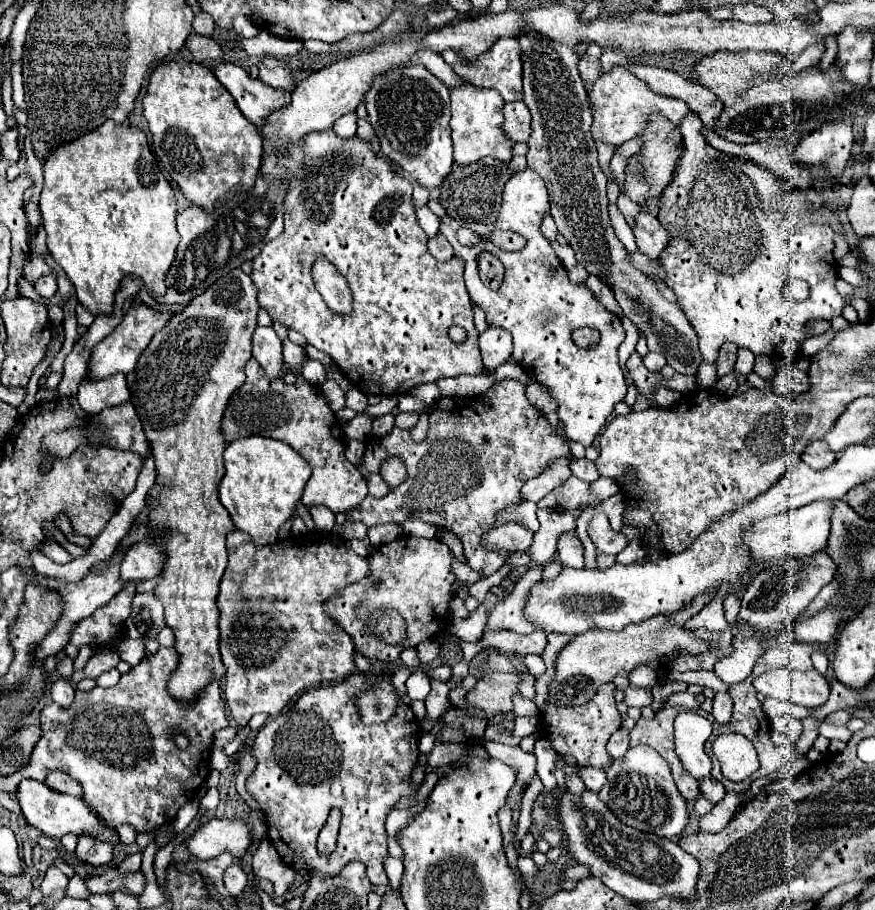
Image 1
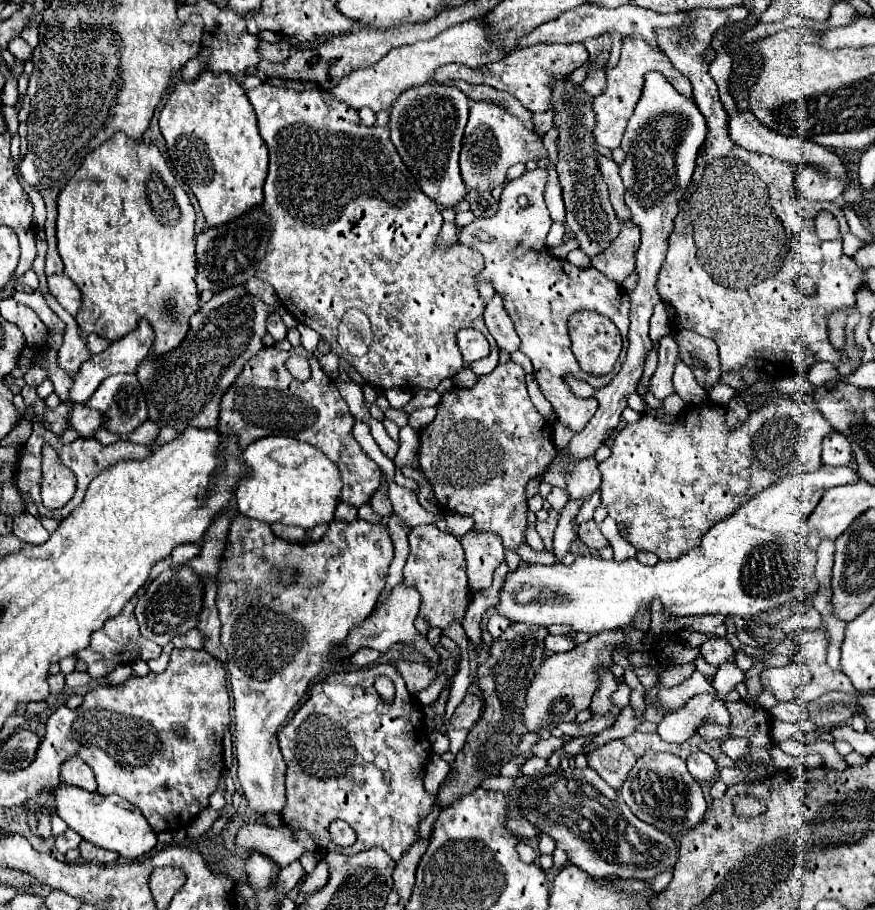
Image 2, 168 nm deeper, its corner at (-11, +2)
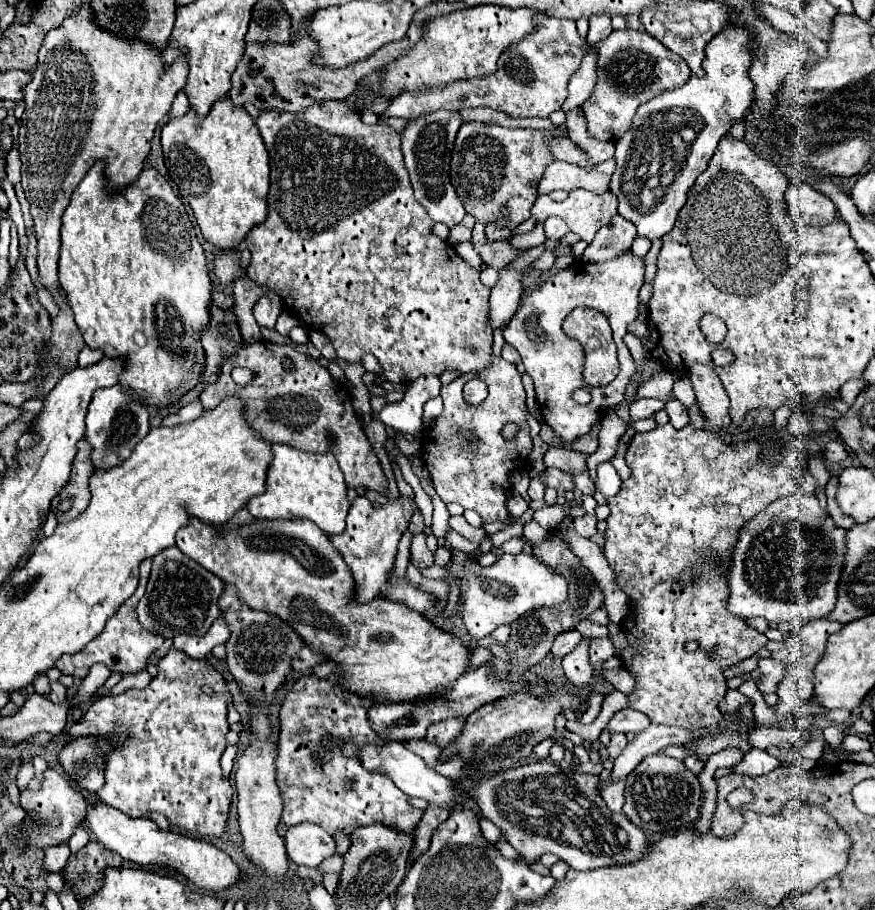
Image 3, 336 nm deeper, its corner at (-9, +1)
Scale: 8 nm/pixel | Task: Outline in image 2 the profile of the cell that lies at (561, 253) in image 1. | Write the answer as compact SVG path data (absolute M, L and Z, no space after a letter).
M554 221L552 223L552 229L548 233L548 239L546 239L546 245L548 247L556 247L562 243L562 237L564 237L564 221Z

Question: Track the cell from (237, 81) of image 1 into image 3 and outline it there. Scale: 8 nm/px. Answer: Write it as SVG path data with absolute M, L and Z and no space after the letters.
M326 100L320 104L314 102L306 112L300 114L292 114L284 110L264 110L260 112L256 126L270 152L272 174L270 174L270 190L268 190L268 216L262 224L254 226L246 236L248 250L252 252L248 278L258 282L260 286L274 290L282 298L286 310L292 316L296 316L308 330L318 330L326 334L332 340L334 350L342 360L360 364L364 354L374 354L388 382L410 384L424 374L440 376L446 370L458 370L460 374L484 370L492 362L492 330L490 326L486 326L490 290L480 282L480 270L472 268L460 254L456 254L456 250L448 242L440 240L432 232L434 220L430 218L426 208L420 202L416 202L412 194L412 186L400 152L400 134L386 124L374 124L374 126L364 124L358 112L350 110L350 106L342 100Z

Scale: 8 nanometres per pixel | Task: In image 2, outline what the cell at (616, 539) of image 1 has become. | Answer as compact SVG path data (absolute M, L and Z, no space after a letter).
M594 519L592 521L584 521L584 525L580 525L578 537L582 539L584 545L588 545L592 549L602 549L602 547L608 545L608 539L600 533L600 527L598 527L598 523Z

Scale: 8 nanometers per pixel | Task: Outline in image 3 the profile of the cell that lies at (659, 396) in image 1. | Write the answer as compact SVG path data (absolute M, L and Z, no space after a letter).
M640 398L640 400L630 404L630 418L632 420L650 418L654 412L658 412L662 408L664 408L664 402L658 398Z

